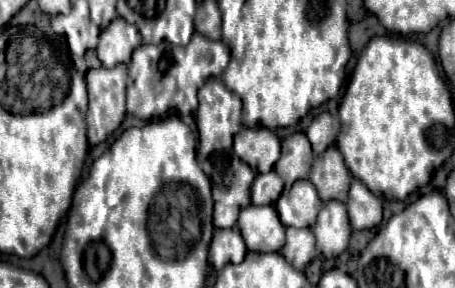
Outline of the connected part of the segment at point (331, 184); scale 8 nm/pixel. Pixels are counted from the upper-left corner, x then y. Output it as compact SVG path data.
M329 146L315 162L311 168L309 180L315 184L321 200L347 200L349 184L353 180L349 168L343 162L341 152L337 146Z

